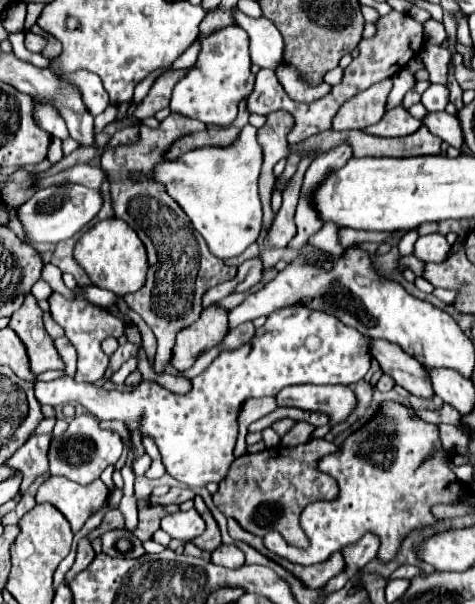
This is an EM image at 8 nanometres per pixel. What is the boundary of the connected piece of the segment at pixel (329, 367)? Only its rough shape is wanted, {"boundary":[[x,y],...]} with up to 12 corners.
{"boundary":[[303,303],[221,351],[175,395],[35,381],[151,435],[171,477],[219,483],[245,399],[351,385],[371,339]]}

